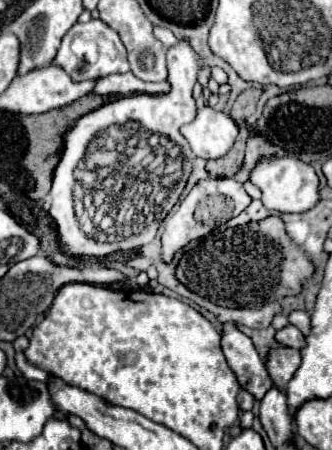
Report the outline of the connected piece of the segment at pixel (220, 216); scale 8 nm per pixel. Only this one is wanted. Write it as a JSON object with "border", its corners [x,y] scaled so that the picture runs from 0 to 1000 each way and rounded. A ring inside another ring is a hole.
{"border":[[[620,398],[590,407],[590,416],[536,456],[530,473],[500,496],[500,509],[488,518],[488,580],[512,584],[530,558],[542,558],[554,544],[566,544],[584,531],[620,527],[651,500],[681,496],[687,487],[723,478],[753,451],[759,438],[735,424],[729,407],[717,407],[711,398]]]}

